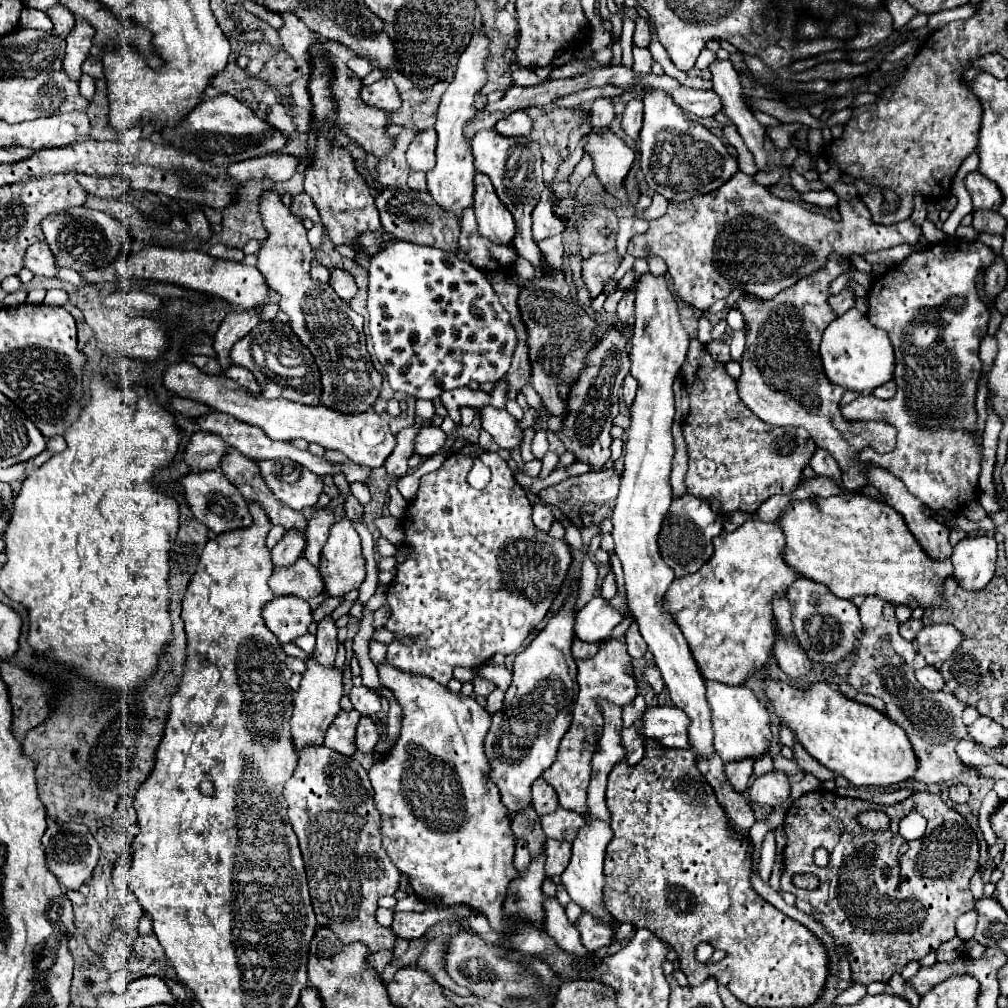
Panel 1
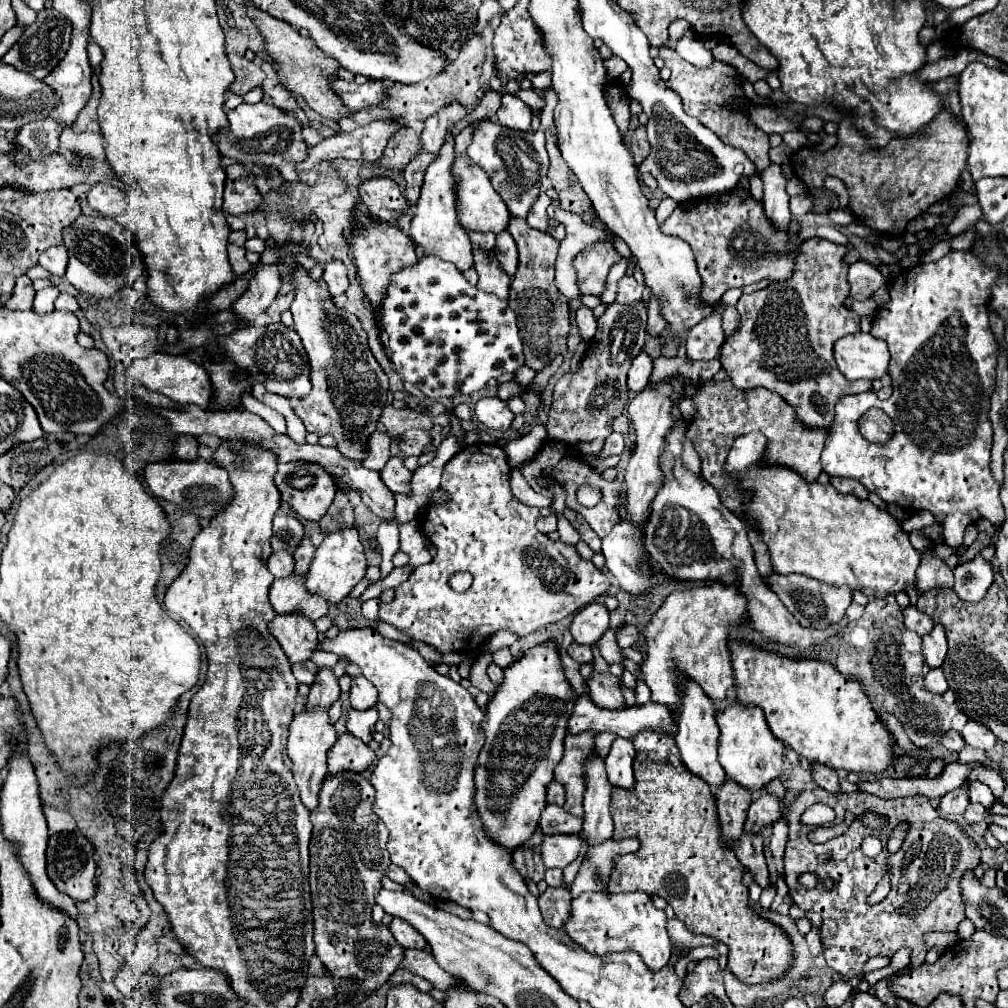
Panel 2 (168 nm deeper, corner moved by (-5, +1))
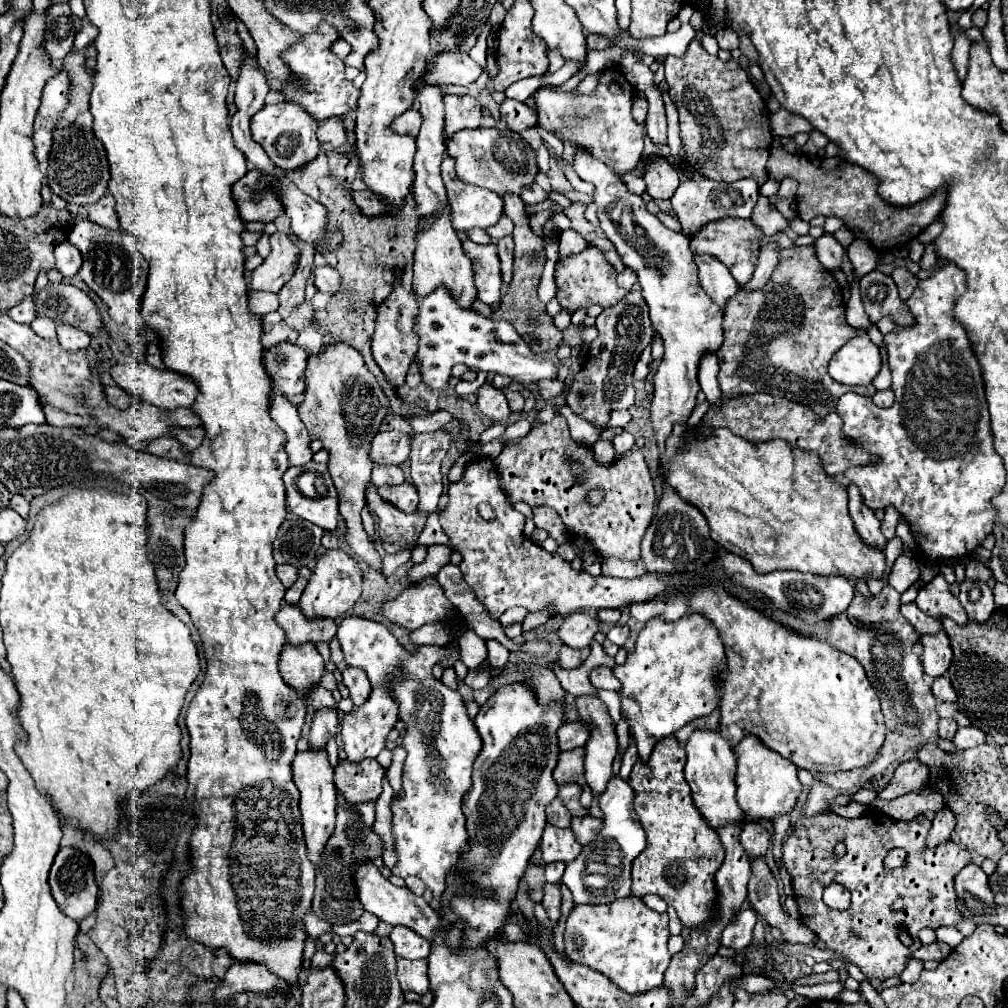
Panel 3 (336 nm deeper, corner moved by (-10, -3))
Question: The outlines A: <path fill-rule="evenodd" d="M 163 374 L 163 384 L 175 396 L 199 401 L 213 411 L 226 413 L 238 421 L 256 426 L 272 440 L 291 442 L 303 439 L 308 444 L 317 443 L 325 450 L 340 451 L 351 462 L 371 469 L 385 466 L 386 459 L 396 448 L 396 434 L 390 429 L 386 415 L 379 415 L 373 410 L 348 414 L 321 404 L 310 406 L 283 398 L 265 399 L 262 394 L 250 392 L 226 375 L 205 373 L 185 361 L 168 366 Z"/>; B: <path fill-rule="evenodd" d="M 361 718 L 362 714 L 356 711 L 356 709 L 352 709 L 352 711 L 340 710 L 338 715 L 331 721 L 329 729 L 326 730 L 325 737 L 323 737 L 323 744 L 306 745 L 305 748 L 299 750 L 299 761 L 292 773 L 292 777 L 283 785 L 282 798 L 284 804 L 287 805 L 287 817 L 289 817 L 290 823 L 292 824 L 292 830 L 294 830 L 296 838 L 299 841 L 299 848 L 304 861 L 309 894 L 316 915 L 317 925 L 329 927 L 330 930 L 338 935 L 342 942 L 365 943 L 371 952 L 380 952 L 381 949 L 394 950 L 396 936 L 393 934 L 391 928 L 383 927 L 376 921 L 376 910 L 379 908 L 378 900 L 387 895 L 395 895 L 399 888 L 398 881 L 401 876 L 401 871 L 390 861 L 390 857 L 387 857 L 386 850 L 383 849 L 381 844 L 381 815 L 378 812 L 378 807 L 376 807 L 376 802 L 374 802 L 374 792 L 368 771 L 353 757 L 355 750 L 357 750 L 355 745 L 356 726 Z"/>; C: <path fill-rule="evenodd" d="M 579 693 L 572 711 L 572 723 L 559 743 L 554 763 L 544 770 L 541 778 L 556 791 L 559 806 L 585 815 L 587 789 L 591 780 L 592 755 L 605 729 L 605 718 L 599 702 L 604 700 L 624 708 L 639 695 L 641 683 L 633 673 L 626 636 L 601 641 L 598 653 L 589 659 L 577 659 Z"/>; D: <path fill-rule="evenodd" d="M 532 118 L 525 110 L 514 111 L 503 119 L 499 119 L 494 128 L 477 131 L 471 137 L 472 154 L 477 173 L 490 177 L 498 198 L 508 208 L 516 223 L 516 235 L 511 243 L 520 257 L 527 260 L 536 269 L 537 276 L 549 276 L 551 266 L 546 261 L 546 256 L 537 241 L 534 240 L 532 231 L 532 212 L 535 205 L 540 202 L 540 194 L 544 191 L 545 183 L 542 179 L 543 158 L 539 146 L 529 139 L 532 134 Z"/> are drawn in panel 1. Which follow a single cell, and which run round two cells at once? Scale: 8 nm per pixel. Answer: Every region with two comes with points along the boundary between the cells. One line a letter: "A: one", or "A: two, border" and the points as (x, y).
A: one
B: two, border (323, 744), (343, 754), (352, 756)
C: one
D: two, border (492, 128), (503, 136), (528, 138)

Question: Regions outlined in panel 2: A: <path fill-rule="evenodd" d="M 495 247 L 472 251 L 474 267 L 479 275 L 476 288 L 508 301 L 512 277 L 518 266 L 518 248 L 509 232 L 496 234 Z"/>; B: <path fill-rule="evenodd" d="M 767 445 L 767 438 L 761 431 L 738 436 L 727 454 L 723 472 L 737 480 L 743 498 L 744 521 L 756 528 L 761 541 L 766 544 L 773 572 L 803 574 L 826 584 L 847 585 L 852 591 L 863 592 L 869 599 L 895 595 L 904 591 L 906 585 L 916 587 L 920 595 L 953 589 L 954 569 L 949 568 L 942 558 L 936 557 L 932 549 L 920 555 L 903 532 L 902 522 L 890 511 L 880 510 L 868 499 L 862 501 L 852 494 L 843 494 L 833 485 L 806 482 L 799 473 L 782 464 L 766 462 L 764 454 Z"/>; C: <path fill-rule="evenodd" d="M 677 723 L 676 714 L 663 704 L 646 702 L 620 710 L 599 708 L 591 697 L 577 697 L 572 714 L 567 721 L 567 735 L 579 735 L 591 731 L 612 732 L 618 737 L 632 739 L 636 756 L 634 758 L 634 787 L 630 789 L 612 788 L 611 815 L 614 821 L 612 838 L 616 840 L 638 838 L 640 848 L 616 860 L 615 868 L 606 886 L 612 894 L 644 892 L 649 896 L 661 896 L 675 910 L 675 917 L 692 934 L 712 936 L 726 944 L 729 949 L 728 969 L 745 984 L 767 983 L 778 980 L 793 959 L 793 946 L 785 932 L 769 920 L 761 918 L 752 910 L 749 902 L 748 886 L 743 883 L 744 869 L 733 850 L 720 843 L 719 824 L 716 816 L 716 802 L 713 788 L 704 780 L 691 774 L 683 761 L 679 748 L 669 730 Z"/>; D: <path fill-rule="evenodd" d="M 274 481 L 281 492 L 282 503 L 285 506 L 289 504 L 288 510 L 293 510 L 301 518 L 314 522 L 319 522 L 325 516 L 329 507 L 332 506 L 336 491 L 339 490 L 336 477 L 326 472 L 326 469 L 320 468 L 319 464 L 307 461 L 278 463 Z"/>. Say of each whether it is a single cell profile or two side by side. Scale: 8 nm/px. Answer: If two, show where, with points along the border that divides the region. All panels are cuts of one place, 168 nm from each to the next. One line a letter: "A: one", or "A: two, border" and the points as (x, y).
A: two, border (494, 249), (494, 256), (511, 277)
B: two, border (920, 555), (919, 563), (915, 570), (916, 586)
C: two, border (668, 733), (660, 730), (640, 730), (632, 739)
D: one

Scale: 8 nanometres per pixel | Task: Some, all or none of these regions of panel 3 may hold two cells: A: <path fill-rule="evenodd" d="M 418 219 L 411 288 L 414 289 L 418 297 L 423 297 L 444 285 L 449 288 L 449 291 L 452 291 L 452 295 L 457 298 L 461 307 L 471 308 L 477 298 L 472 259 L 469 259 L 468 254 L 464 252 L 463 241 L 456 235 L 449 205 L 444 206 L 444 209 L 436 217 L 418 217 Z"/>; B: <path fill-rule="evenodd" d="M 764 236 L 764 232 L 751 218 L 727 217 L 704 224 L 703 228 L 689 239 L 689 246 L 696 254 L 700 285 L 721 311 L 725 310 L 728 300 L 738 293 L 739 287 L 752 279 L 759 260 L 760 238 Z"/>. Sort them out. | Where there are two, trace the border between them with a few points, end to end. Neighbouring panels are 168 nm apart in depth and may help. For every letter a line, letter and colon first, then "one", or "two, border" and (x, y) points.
A: one
B: two, border (696, 254), (706, 254), (719, 259), (739, 286)

